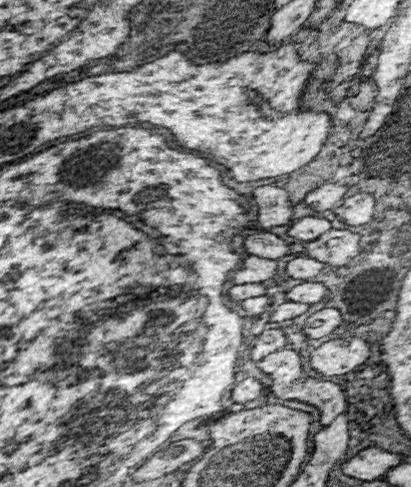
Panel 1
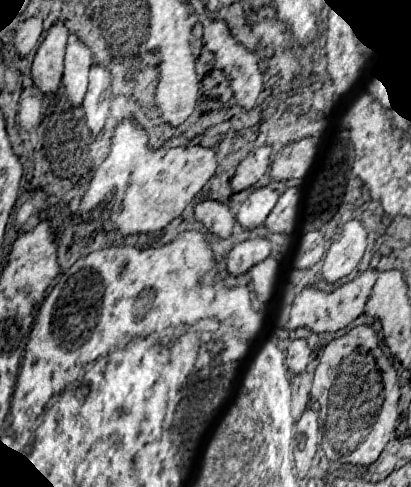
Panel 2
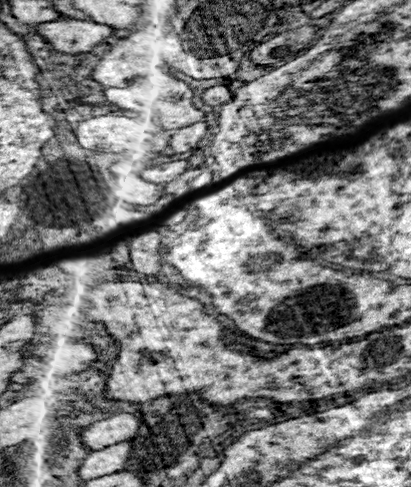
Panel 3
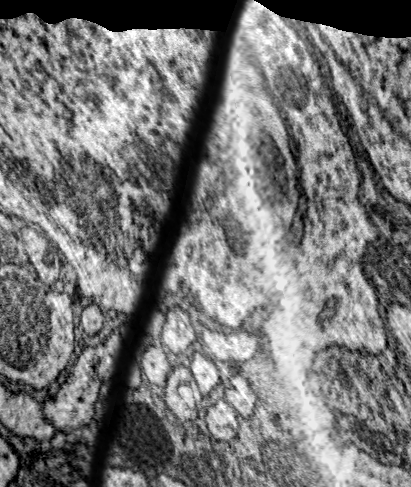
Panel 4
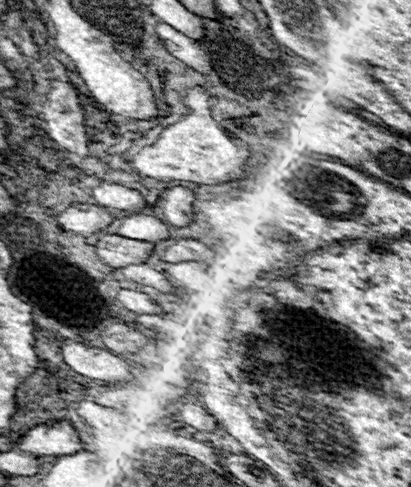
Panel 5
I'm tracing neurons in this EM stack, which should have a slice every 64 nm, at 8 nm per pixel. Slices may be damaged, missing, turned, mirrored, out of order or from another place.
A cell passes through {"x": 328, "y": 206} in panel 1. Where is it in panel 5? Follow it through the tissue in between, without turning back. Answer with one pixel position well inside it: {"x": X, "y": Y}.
{"x": 115, "y": 196}

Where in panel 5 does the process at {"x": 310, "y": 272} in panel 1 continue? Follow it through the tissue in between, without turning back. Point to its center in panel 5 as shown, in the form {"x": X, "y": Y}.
{"x": 140, "y": 275}

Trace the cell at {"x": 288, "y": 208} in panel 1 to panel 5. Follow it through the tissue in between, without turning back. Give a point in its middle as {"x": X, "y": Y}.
{"x": 177, "y": 207}

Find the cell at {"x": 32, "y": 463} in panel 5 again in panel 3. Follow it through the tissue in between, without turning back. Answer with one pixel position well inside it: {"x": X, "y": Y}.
{"x": 29, "y": 9}

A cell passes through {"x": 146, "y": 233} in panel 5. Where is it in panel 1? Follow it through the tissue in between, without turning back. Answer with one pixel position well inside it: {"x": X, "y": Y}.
{"x": 306, "y": 229}

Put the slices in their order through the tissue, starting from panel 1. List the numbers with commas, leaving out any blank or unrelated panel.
1, 4, 3, 2, 5

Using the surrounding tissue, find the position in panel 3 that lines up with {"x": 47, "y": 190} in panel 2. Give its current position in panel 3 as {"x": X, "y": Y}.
{"x": 230, "y": 407}

